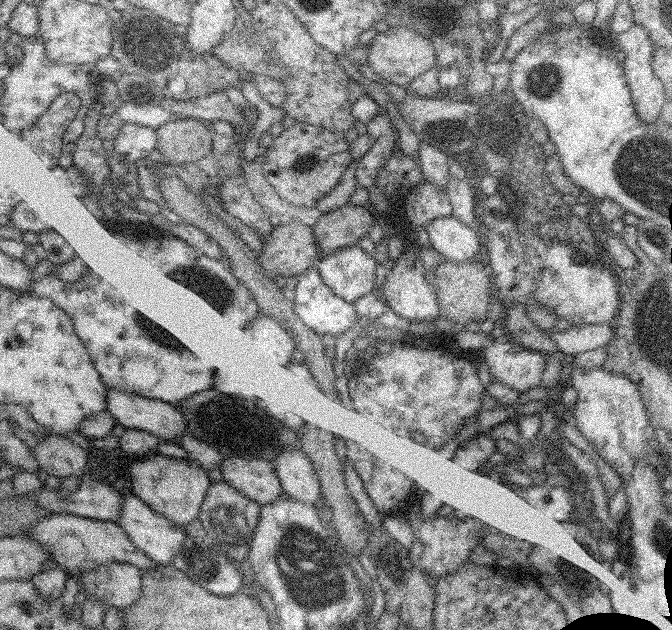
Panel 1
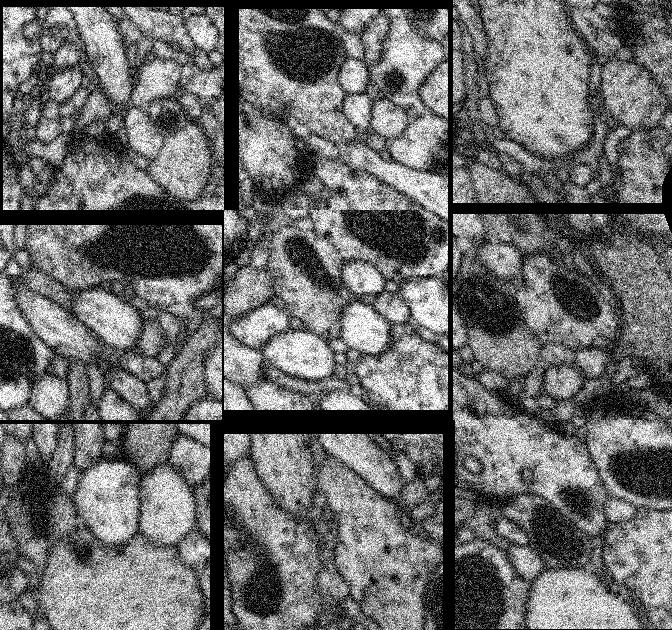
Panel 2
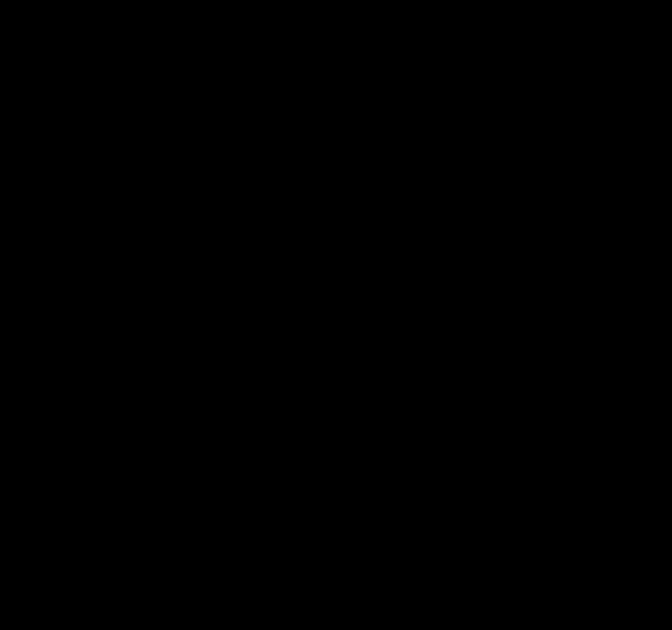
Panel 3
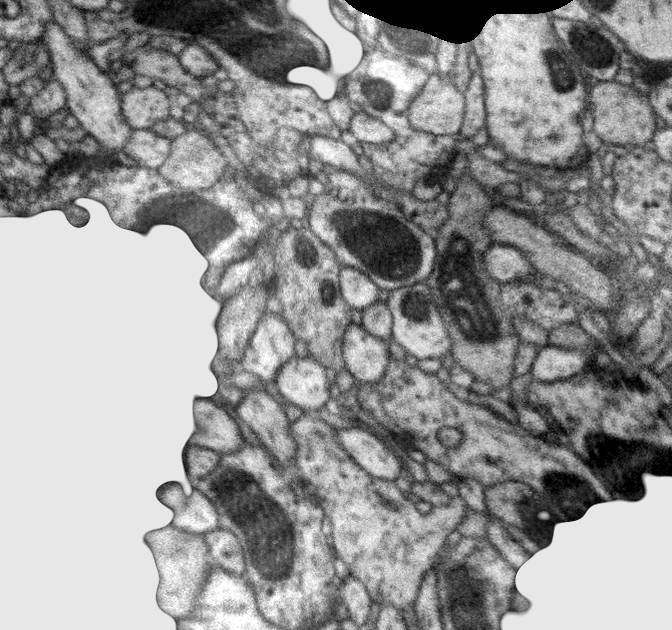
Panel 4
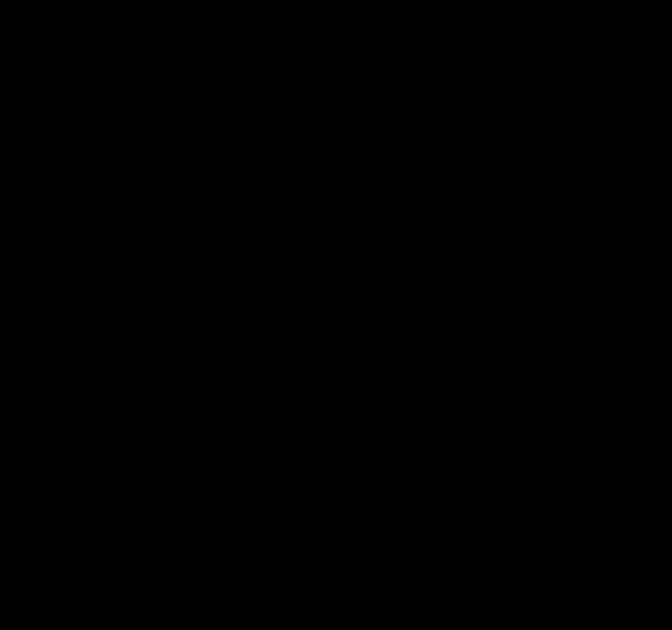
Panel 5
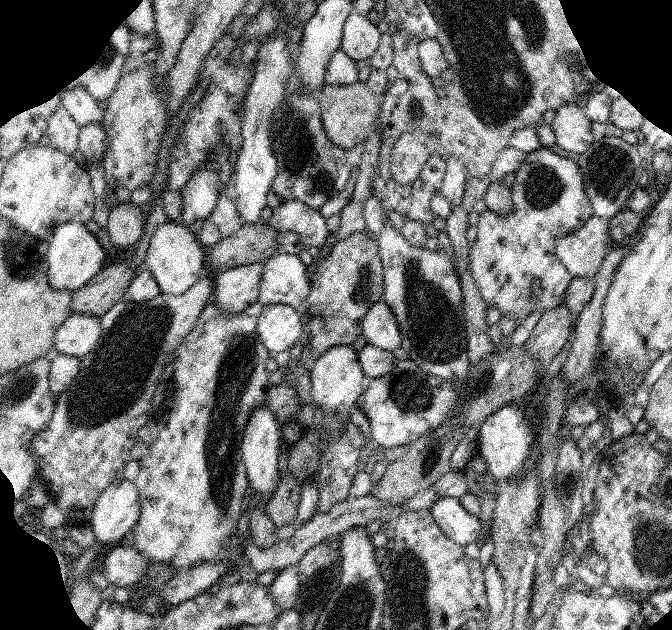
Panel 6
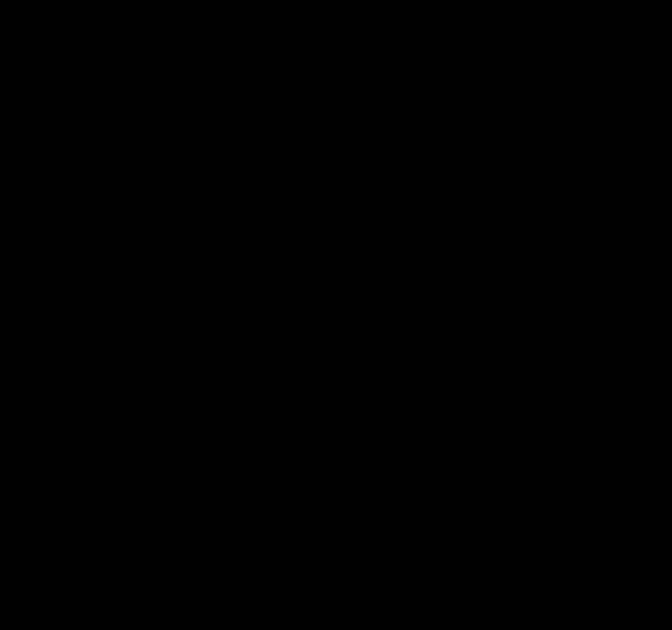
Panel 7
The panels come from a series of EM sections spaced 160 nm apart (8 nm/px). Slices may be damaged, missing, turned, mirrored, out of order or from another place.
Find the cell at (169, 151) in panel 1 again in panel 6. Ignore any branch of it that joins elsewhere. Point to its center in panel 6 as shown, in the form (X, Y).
(347, 115)

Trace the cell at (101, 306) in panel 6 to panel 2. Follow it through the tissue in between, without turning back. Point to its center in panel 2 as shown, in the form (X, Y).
(151, 433)

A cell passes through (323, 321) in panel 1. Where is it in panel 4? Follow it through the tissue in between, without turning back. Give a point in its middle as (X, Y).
(366, 359)

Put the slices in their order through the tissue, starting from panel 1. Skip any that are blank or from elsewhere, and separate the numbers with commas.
1, 2, 4, 6

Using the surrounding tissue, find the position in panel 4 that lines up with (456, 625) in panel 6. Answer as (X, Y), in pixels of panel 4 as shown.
(666, 429)

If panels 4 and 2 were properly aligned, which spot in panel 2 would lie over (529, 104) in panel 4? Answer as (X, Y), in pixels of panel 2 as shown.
(535, 79)

